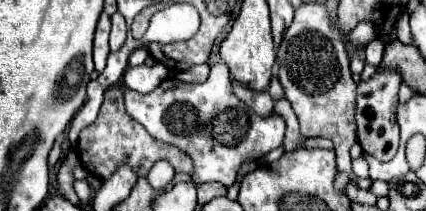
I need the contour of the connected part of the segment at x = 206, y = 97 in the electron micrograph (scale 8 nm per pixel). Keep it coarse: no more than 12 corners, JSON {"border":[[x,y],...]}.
{"border":[[225,62],[201,84],[125,90],[145,130],[187,152],[195,182],[231,186],[283,144],[285,120],[233,94]]}

